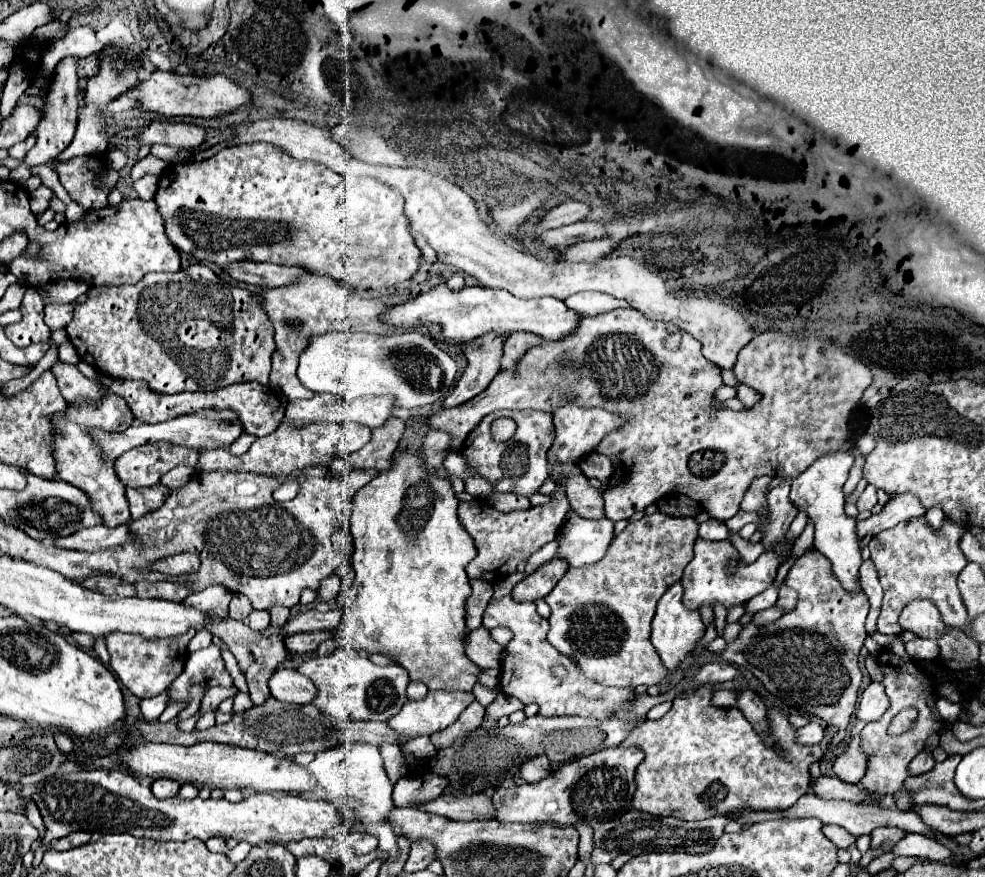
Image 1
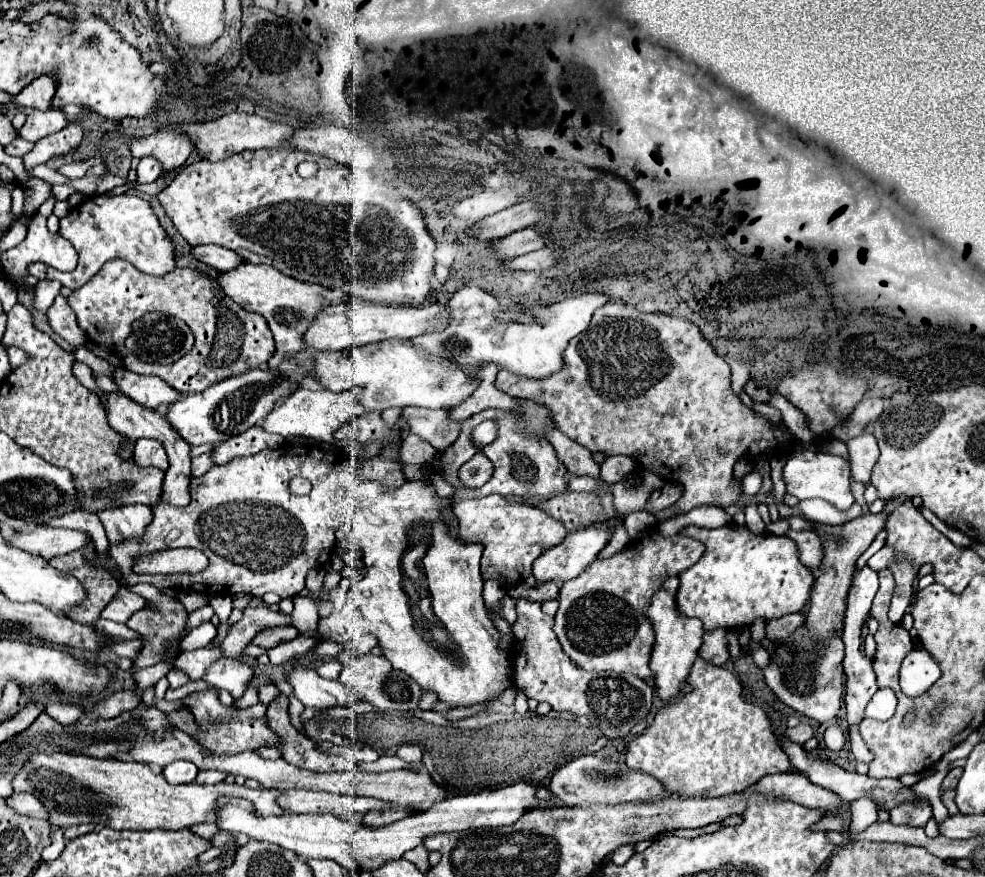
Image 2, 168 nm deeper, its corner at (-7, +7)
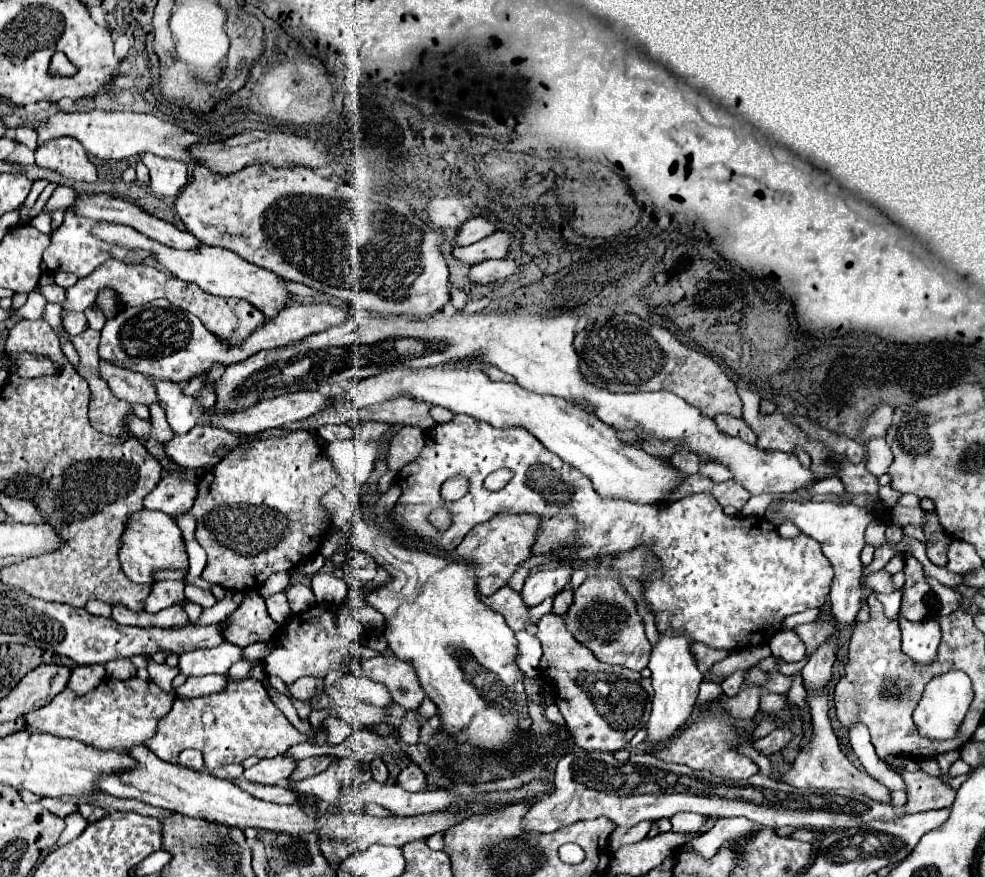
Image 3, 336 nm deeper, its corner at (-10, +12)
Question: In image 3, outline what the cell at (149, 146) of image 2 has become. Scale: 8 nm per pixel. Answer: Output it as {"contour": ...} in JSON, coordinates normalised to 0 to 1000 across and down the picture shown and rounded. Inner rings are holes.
{"contour":[[[144,177],[144,186],[152,193],[152,216],[162,225],[179,225],[191,209],[191,195],[187,184],[169,179]]]}

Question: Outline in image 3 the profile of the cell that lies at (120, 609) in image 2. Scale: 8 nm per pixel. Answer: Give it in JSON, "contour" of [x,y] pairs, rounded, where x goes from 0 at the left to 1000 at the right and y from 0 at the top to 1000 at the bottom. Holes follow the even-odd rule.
{"contour":[[[89,685],[85,690],[85,694],[91,699],[91,701],[97,701],[97,704],[112,704],[112,690],[108,690],[106,685]]]}

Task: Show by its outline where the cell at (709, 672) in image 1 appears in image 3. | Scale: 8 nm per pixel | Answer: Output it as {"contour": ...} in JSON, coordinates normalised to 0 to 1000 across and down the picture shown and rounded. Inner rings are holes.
{"contour":[[[705,733],[705,735],[701,738],[701,745],[707,749],[707,758],[709,758],[709,763],[711,763],[713,767],[717,767],[717,765],[727,756],[727,754],[735,751],[737,747],[741,747],[741,742],[719,740],[717,735],[709,735],[709,733]]]}

